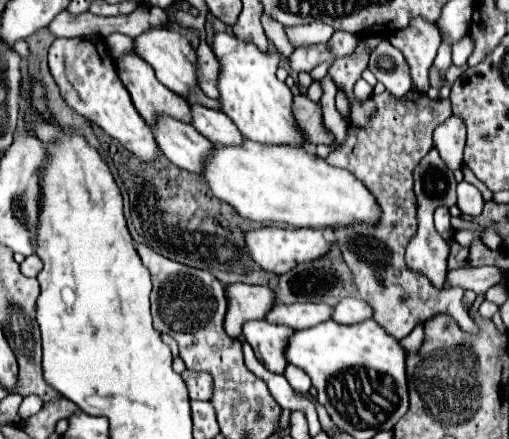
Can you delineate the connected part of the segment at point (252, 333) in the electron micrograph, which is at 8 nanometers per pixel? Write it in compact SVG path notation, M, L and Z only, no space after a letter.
M250 320L244 324L242 334L246 342L252 346L256 358L270 370L270 372L284 372L286 360L284 360L284 344L288 342L288 336L294 330L268 324L266 320Z

